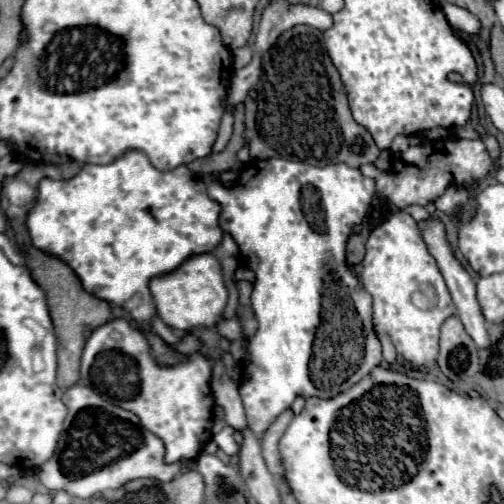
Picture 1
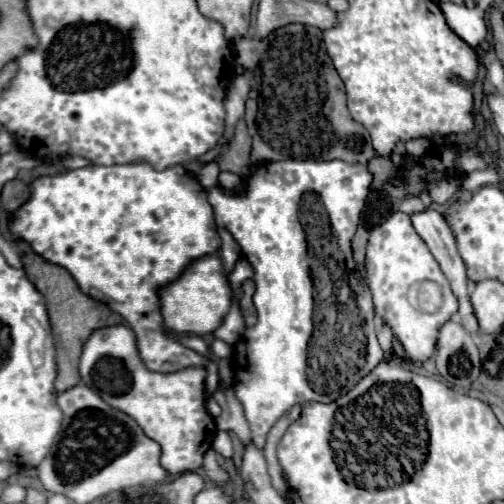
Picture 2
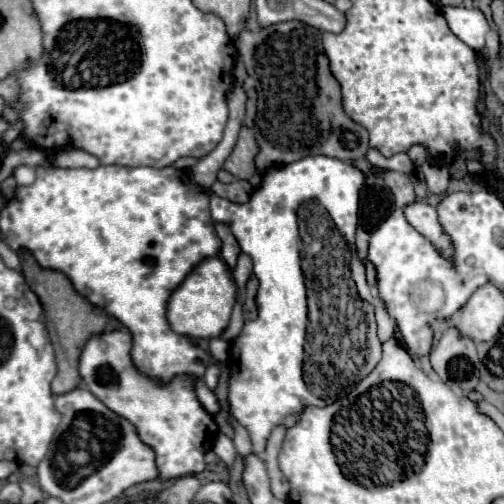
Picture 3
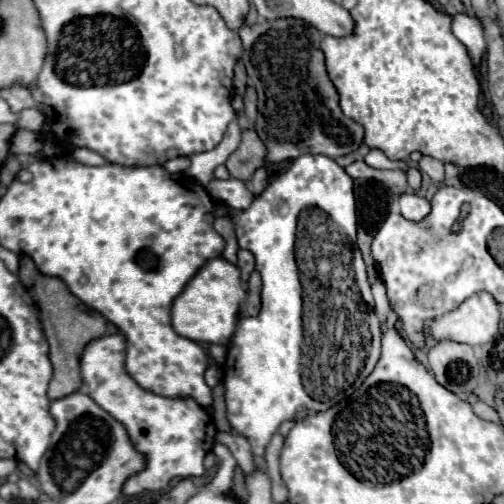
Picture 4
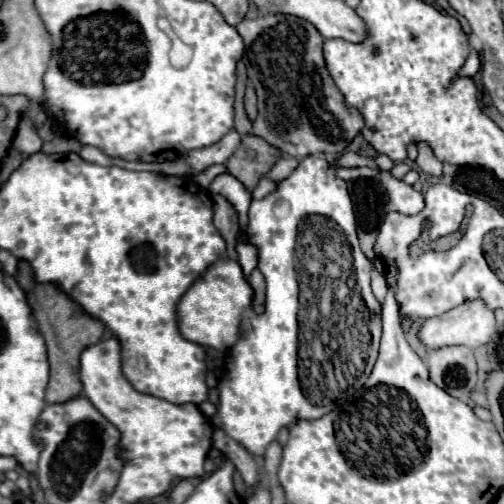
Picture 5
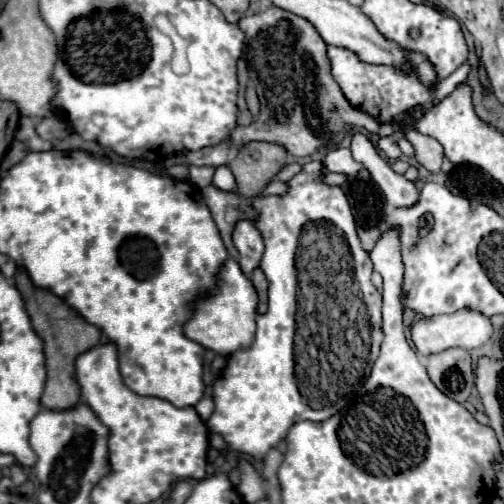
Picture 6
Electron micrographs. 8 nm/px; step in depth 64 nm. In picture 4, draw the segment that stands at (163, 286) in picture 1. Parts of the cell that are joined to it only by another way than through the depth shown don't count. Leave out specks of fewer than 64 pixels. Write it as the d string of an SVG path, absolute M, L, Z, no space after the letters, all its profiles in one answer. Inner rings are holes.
M214 258L208 260L194 280L186 284L182 294L172 304L172 326L174 330L194 342L208 342L208 344L220 344L228 346L232 342L236 322L238 322L238 310L240 304L246 298L246 290L240 280L240 268L226 258Z

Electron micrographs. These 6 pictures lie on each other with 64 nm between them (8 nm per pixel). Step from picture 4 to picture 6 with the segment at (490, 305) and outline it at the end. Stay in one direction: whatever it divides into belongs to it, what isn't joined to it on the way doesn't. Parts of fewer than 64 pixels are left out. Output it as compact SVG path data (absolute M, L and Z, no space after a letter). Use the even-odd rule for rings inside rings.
M460 310L460 312L454 312L454 314L430 316L430 318L422 318L422 320L412 324L412 342L414 342L420 356L436 354L436 352L442 352L442 350L448 350L448 348L474 350L474 348L482 346L490 336L492 336L490 320L484 314L472 312L472 310Z

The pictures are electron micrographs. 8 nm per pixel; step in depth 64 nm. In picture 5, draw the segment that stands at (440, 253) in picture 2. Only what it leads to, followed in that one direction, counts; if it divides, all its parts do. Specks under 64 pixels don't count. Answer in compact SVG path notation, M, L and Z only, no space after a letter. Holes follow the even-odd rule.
M378 168L378 180L386 188L388 198L398 212L416 214L420 212L420 208L424 208L424 196L418 190L414 190L414 186L406 184L404 180L394 178L392 172Z

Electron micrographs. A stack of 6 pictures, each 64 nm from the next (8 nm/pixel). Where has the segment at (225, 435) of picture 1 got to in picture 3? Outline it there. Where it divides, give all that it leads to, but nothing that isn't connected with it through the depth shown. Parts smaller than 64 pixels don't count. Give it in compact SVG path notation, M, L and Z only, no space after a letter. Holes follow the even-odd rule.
M220 434L220 436L216 438L214 452L216 452L216 456L224 462L226 470L230 470L230 468L232 468L232 464L234 464L234 458L236 458L236 450L234 450L234 446L232 446L232 440L230 440L228 436Z

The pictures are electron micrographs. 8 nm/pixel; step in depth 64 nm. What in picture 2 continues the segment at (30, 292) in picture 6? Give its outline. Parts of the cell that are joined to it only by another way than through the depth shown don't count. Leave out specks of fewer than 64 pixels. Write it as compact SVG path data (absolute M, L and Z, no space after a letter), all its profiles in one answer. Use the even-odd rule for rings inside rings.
M18 242L18 254L22 258L28 280L36 286L36 290L46 300L46 308L48 308L48 316L50 316L50 324L52 324L52 336L56 342L56 362L58 362L58 376L56 376L54 386L58 392L66 392L80 382L78 358L80 358L84 342L88 340L88 336L94 330L106 326L110 310L106 304L100 304L96 300L92 300L90 296L84 296L80 292L78 284L72 280L68 270L48 264L44 258L36 256L36 252L32 252L32 248L28 244Z

